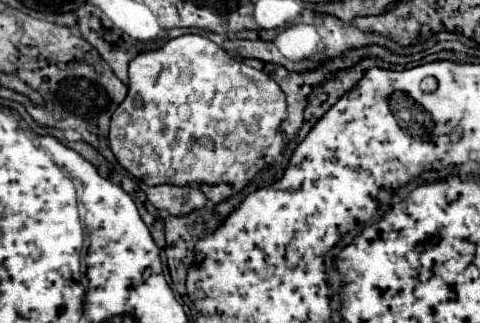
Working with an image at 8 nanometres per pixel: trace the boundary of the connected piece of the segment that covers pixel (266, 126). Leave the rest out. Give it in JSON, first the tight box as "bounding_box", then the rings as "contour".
{"bounding_box":[110,34,286,186],"contour":[[[184,34],[178,38],[168,40],[162,48],[142,52],[136,58],[130,60],[130,80],[128,80],[128,96],[124,102],[116,108],[112,122],[110,122],[110,148],[118,162],[136,178],[140,178],[148,186],[156,184],[176,184],[176,186],[186,186],[186,184],[232,184],[238,176],[242,176],[252,164],[258,162],[258,158],[264,156],[276,156],[276,152],[282,150],[282,134],[280,134],[280,122],[286,118],[286,96],[282,88],[262,70],[256,70],[252,66],[246,66],[232,56],[228,56],[226,50],[222,50],[218,44],[208,40],[206,36],[200,34]]]}

